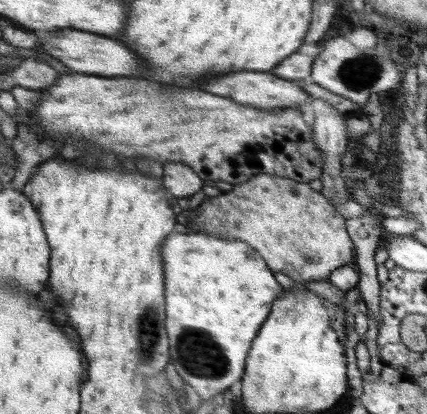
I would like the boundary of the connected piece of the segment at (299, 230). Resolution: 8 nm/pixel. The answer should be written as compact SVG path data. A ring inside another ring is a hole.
M259 175L259 179L251 179L235 189L219 196L206 197L199 207L199 213L191 213L193 221L191 229L205 231L223 239L241 239L251 243L263 259L267 259L273 271L281 272L293 281L328 280L335 270L353 262L354 242L346 228L346 219L337 212L326 196L313 190L307 183L299 183L295 179L279 179L273 175Z

